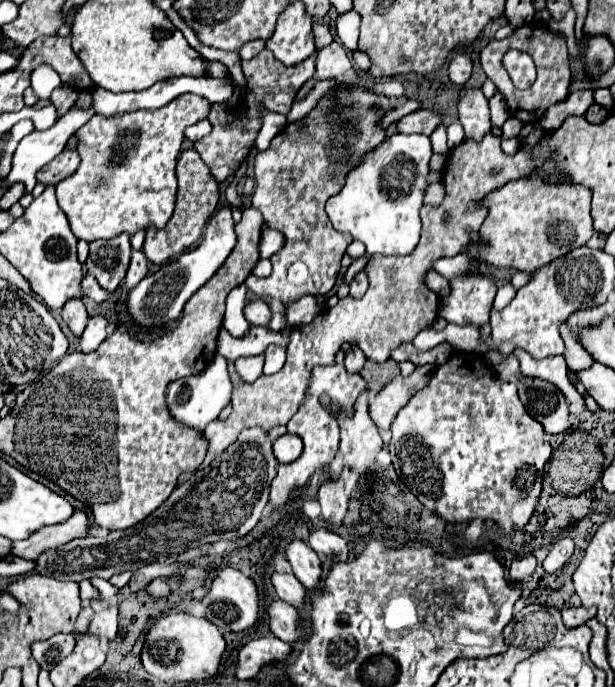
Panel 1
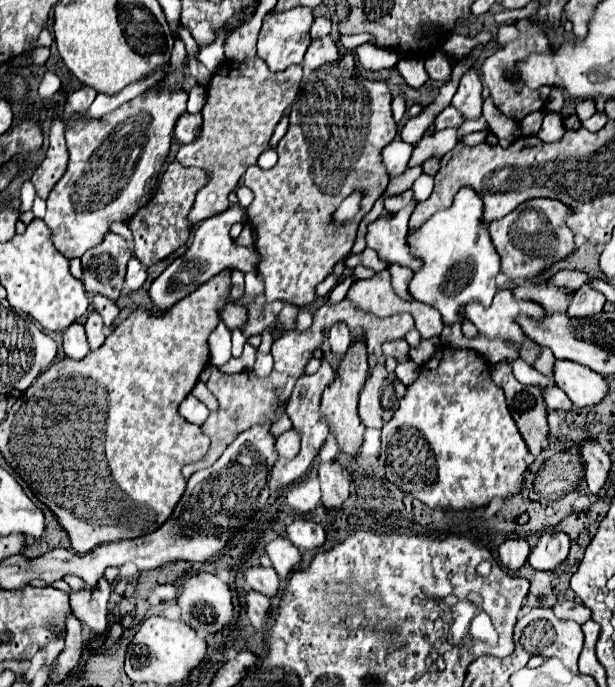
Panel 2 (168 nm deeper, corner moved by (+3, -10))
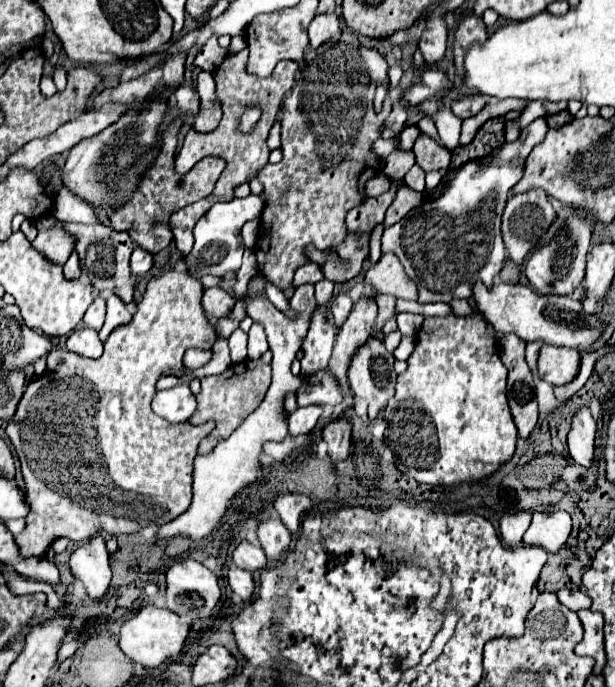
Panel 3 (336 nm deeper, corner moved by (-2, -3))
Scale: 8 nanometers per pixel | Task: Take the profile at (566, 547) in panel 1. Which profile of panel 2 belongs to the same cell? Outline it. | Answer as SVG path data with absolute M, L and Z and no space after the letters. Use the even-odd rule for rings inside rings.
M544 532L540 534L534 548L530 548L528 564L536 570L552 570L566 560L570 548L570 538L564 532Z

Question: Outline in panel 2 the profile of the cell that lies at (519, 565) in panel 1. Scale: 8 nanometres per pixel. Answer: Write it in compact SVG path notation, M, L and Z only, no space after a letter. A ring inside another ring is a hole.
M526 538L504 540L504 542L498 546L498 554L500 554L502 566L508 566L508 568L512 568L512 570L518 570L518 568L524 566L528 552L530 552L530 546L528 546Z

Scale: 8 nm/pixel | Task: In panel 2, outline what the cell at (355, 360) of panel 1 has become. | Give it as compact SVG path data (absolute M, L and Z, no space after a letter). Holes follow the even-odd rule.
M342 322L334 324L334 326L330 328L330 332L328 332L330 348L332 348L332 352L334 352L338 358L342 358L342 352L346 352L346 348L350 346L350 340L352 340L350 330L348 330L348 326L342 324Z

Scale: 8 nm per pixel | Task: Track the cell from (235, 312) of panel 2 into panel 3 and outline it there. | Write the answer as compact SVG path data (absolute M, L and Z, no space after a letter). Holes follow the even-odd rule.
M211 287L211 289L205 289L203 293L203 309L213 321L217 321L219 317L227 317L233 305L235 305L235 297L225 293L221 287Z

